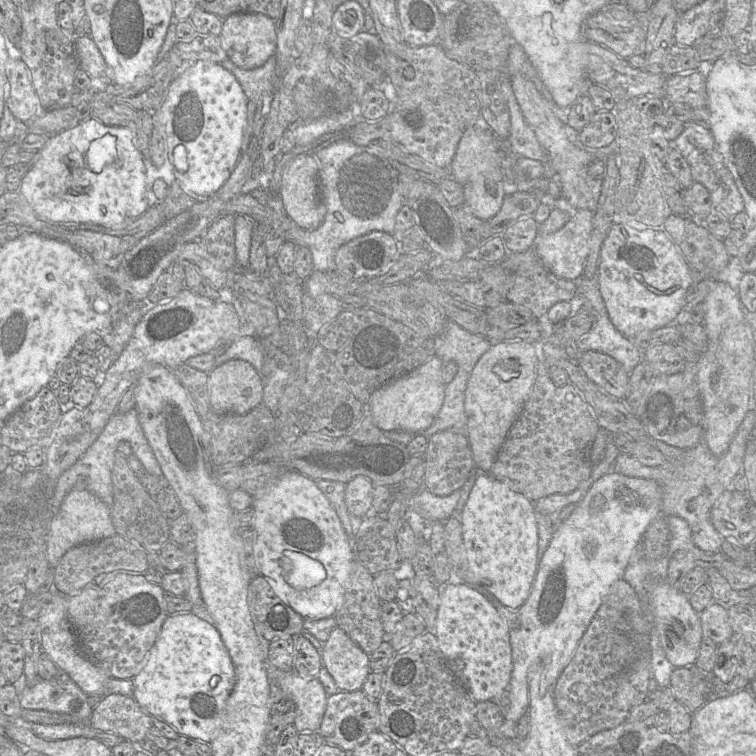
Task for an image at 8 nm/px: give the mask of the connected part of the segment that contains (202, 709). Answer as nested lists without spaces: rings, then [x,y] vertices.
[[[190,612],[168,615],[144,668],[133,679],[132,697],[151,717],[173,727],[179,735],[210,743],[223,721],[226,701],[235,684],[235,669],[219,631]]]

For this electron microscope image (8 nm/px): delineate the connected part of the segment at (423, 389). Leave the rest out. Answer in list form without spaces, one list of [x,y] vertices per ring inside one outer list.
[[[434,355],[417,369],[378,388],[367,406],[375,425],[382,431],[405,430],[413,434],[423,433],[434,421],[444,401],[447,385],[442,377],[444,364]]]

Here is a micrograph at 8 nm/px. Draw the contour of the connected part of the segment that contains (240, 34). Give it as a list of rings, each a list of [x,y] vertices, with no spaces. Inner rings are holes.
[[[241,12],[222,20],[222,30],[219,35],[221,47],[236,66],[245,70],[255,69],[275,56],[277,35],[274,19],[261,13]]]

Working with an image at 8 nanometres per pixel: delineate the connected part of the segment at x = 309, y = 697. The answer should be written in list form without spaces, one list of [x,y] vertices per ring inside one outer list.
[[[265,660],[265,669],[269,680],[276,681],[286,698],[296,704],[296,716],[293,722],[298,732],[318,731],[325,712],[327,698],[322,683],[314,678],[306,678],[295,671],[282,671]]]

